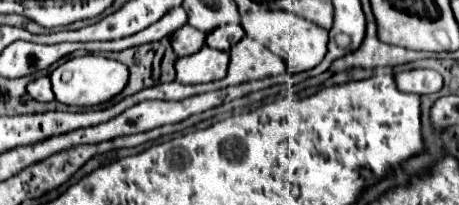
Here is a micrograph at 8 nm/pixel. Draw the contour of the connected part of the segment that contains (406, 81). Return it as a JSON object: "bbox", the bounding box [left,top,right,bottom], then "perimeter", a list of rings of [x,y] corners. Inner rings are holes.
{"bbox":[396,69,442,95],"perimeter":[[[414,69],[414,71],[402,71],[396,77],[396,87],[404,93],[416,93],[416,95],[428,95],[436,93],[442,87],[442,75],[432,69]]]}

